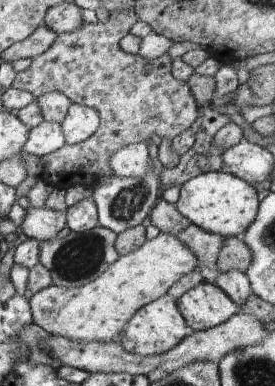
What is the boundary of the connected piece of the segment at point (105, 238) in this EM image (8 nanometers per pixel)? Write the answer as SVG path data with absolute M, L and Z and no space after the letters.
M96 226L87 232L70 232L62 239L38 240L40 263L50 271L53 283L66 288L77 288L98 279L119 258L115 248L117 234Z

